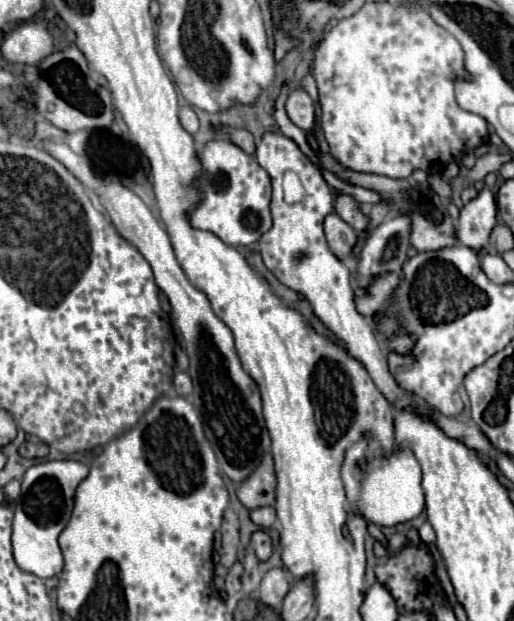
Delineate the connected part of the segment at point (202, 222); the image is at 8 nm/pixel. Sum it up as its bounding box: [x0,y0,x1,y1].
[191,139,271,247]

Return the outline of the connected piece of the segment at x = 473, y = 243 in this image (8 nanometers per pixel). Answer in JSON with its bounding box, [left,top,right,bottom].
[457,187,497,251]

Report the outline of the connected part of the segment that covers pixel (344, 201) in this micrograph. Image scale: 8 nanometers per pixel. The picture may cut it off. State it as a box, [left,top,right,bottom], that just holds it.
[333,191,371,259]

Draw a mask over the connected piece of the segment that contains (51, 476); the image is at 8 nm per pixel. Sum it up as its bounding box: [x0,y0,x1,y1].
[13,459,87,579]

